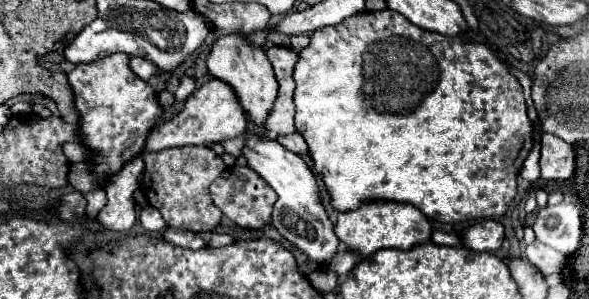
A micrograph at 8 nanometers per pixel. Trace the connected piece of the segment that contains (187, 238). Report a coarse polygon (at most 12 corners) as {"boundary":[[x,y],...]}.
{"boundary":[[169,227],[163,239],[187,249],[201,249],[205,241],[185,229]]}

